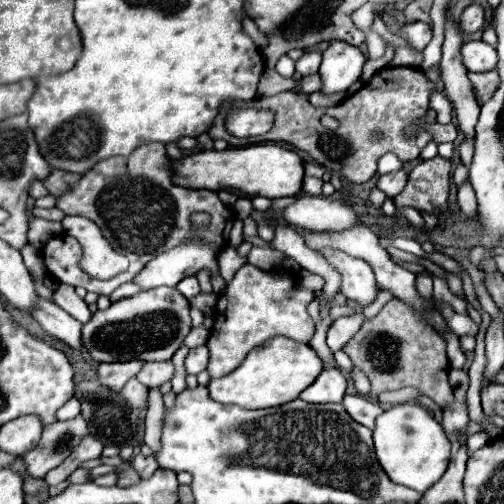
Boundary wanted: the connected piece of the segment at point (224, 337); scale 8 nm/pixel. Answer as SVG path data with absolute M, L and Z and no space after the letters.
M244 264L218 296L218 304L212 314L214 326L208 340L210 378L222 378L234 372L254 346L260 346L274 336L288 336L308 344L314 334L314 320L306 308L314 298L316 292L300 288L292 276L280 276L252 264Z

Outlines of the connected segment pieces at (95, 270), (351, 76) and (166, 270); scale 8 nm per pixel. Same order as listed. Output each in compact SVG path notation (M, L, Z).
M66 216L62 220L64 232L74 236L82 246L83 257L80 270L98 280L108 280L120 272L124 272L124 256L118 254L108 240L104 240L100 228L80 216Z
M332 40L330 46L324 50L320 66L320 76L324 82L322 92L346 92L360 78L364 62L366 54L360 48L344 40Z
M188 240L150 260L134 278L134 284L138 284L140 290L176 286L184 276L194 276L202 268L208 268L212 273L219 272L216 252L208 244Z

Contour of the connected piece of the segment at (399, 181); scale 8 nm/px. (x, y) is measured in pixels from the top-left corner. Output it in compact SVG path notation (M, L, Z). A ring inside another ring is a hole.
M402 168L402 170L398 170L398 172L390 172L390 174L378 176L376 186L378 186L386 196L394 198L394 196L406 186L406 182L408 182L408 172Z

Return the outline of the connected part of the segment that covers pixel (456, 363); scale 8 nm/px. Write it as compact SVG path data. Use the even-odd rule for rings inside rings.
M452 330L448 332L448 336L444 338L448 342L448 358L450 358L450 366L452 368L462 368L464 362L466 362L466 356L460 348L460 336L454 334Z

